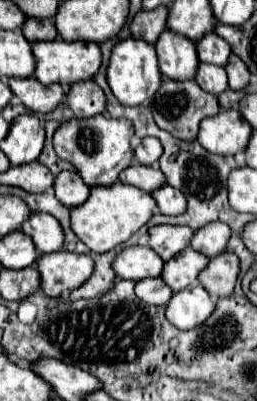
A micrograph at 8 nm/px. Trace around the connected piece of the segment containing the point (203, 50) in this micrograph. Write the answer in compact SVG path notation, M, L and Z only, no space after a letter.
M207 34L203 36L203 40L197 42L197 54L199 54L199 60L205 64L225 66L231 56L231 46L217 34Z

